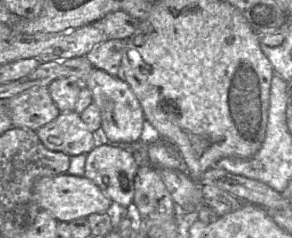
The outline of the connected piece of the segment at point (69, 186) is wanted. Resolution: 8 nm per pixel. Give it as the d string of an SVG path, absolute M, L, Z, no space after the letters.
M69 175L42 177L33 187L33 193L41 210L49 212L58 222L71 222L79 218L88 218L92 214L107 213L114 209L112 201L90 179Z

